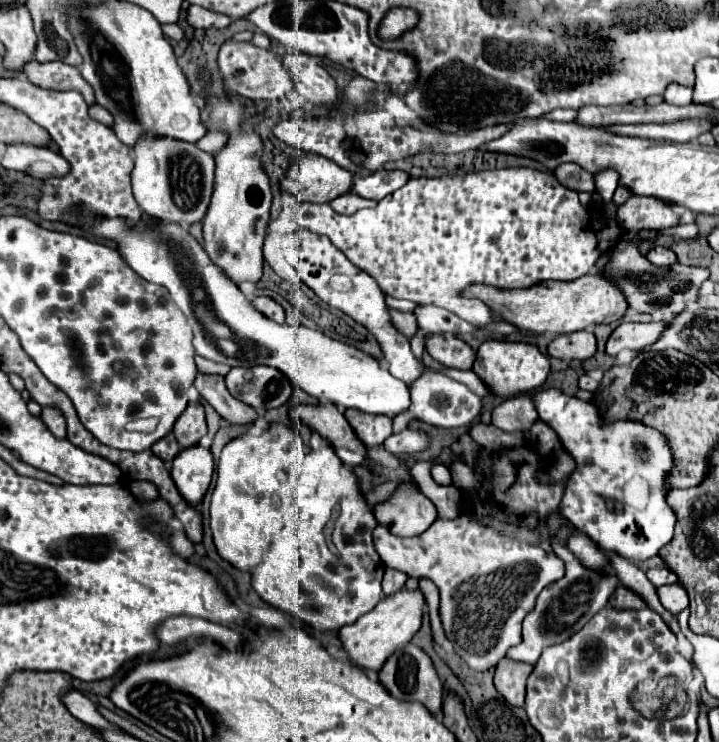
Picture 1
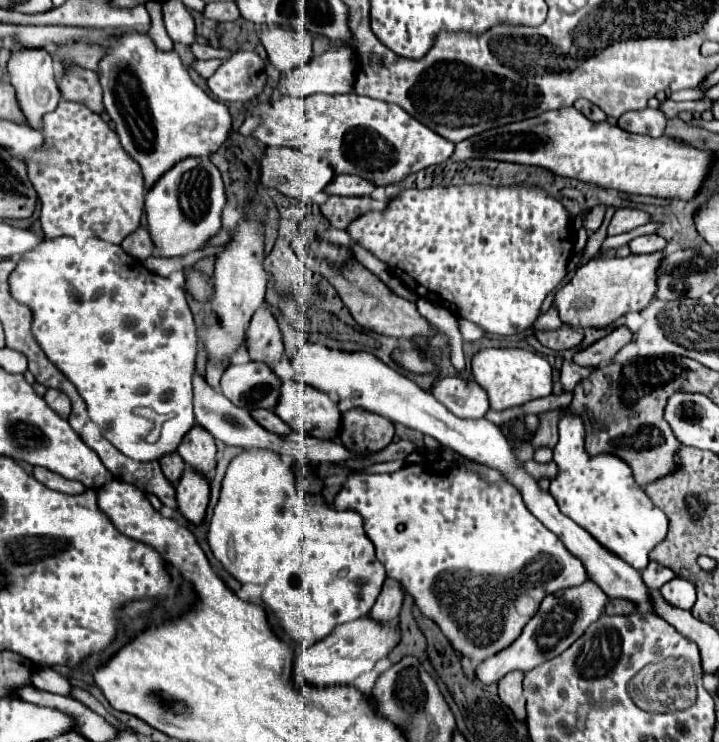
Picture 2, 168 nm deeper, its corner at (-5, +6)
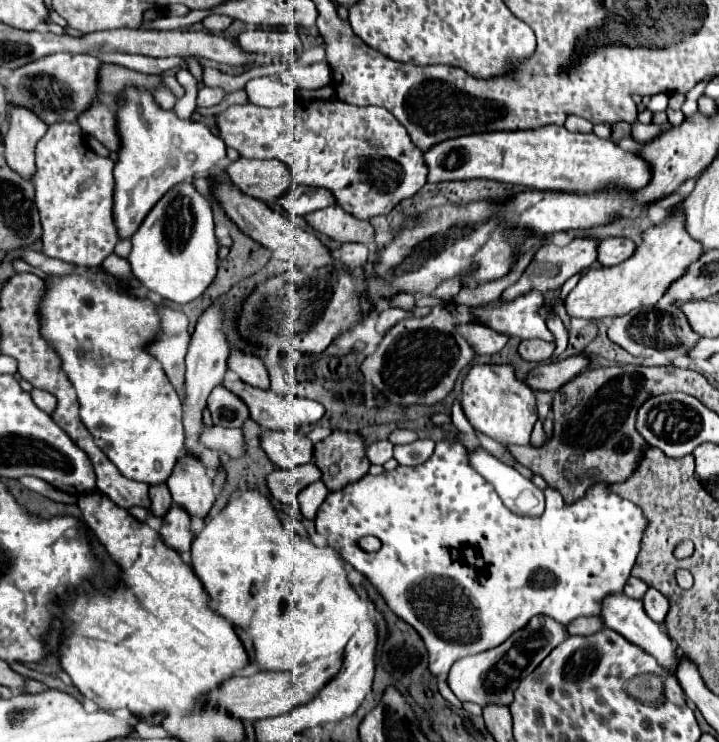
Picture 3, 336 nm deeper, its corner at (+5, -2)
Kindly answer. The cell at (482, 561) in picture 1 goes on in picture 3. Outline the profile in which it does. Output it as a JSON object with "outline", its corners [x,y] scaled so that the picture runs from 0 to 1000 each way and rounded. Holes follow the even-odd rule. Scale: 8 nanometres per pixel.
{"outline":[[[611,597],[605,602],[605,611],[599,619],[594,619],[586,627],[577,629],[552,629],[547,635],[535,635],[530,640],[508,640],[502,643],[497,651],[485,651],[471,662],[460,662],[455,667],[455,673],[449,675],[449,681],[441,689],[438,697],[438,708],[441,708],[441,718],[452,721],[458,735],[463,735],[469,743],[474,743],[477,753],[485,756],[499,772],[505,772],[516,788],[522,788],[522,794],[535,805],[538,815],[558,832],[563,834],[572,845],[580,848],[580,853],[588,858],[591,872],[597,877],[597,902],[608,910],[616,912],[627,904],[630,894],[638,891],[641,885],[650,883],[663,883],[672,880],[677,875],[686,875],[691,869],[697,869],[700,864],[705,864],[716,850],[722,850],[725,845],[730,845],[736,840],[736,834],[741,829],[764,829],[780,840],[794,840],[803,832],[819,832],[819,829],[833,829],[836,826],[836,807],[847,799],[864,799],[872,780],[878,778],[878,767],[883,761],[883,753],[892,743],[892,726],[894,726],[894,716],[900,713],[903,702],[894,694],[894,689],[883,681],[875,678],[872,673],[864,673],[847,651],[836,648],[836,651],[825,651],[816,664],[797,675],[797,678],[786,678],[777,659],[761,654],[755,659],[758,664],[758,691],[750,699],[727,699],[722,694],[713,694],[691,670],[691,664],[686,662],[686,656],[680,656],[680,651],[675,651],[675,646],[669,646],[669,640],[663,640],[661,635],[655,635],[652,624],[647,624],[647,605],[644,602],[624,602],[624,597]],[[510,721],[522,721],[530,726],[530,740],[524,745],[510,745],[502,737],[497,737],[497,726],[510,724]]]}

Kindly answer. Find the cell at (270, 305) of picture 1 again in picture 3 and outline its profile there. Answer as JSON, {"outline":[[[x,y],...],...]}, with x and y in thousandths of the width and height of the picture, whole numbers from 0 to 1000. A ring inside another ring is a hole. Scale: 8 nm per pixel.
{"outline":[[[324,470],[316,484],[316,492],[335,511],[341,511],[341,516],[352,522],[374,522],[374,500],[357,478],[335,470]]]}

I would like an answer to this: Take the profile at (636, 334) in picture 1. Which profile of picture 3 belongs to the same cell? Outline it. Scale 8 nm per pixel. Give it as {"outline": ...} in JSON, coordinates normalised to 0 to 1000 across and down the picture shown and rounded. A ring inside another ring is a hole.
{"outline":[[[803,476],[803,478],[794,478],[775,489],[750,492],[750,495],[739,497],[733,516],[736,516],[736,522],[750,524],[750,527],[775,527],[777,522],[791,516],[797,508],[811,503],[819,495],[819,489],[822,489],[819,478]]]}

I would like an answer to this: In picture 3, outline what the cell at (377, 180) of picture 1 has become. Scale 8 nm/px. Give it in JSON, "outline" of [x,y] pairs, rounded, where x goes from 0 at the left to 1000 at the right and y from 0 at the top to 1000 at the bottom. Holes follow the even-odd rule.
{"outline":[[[413,249],[391,268],[391,276],[410,292],[421,292],[427,287],[435,287],[441,282],[458,279],[466,274],[466,265],[460,263],[458,255],[446,252],[427,252],[427,249]]]}

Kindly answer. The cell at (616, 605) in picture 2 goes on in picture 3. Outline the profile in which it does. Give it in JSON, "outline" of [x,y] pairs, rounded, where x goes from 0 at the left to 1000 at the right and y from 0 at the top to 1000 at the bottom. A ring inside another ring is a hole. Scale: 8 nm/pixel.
{"outline":[[[805,832],[789,842],[791,856],[825,856],[841,845],[839,834],[830,832]]]}

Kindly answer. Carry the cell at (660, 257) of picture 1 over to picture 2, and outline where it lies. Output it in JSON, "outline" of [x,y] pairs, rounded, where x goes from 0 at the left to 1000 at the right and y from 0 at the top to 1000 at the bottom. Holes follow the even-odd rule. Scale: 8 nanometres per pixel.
{"outline":[[[894,317],[894,319],[883,319],[880,325],[875,325],[875,336],[878,341],[911,341],[911,338],[925,338],[928,325],[917,317]]]}

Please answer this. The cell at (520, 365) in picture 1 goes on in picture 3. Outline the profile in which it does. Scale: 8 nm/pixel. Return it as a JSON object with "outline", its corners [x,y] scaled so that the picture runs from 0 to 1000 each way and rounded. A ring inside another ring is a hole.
{"outline":[[[658,492],[644,511],[641,546],[652,570],[702,600],[733,600],[747,567],[744,527],[716,508],[713,492]]]}

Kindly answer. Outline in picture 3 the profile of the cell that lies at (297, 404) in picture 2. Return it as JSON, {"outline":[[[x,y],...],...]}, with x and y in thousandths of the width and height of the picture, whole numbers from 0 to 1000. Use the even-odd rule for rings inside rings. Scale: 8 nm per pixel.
{"outline":[[[332,508],[330,511],[313,511],[310,516],[313,522],[318,522],[327,532],[335,532],[335,538],[341,538],[344,549],[346,549],[346,557],[349,557],[349,565],[357,567],[363,575],[369,578],[385,578],[385,581],[396,581],[402,578],[402,573],[410,573],[416,578],[427,575],[427,573],[435,573],[441,570],[452,551],[449,546],[444,546],[441,540],[433,540],[433,538],[419,538],[419,535],[405,535],[405,532],[388,532],[377,524],[360,524],[360,522],[352,522],[352,519],[344,519],[341,513],[335,513]]]}

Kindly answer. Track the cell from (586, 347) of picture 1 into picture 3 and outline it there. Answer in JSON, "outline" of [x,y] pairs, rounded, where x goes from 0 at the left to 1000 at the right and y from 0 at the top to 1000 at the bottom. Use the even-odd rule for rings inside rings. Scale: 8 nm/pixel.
{"outline":[[[733,457],[733,460],[725,460],[722,465],[722,478],[730,487],[744,487],[744,489],[766,484],[769,473],[772,473],[772,462],[755,460],[755,457]]]}

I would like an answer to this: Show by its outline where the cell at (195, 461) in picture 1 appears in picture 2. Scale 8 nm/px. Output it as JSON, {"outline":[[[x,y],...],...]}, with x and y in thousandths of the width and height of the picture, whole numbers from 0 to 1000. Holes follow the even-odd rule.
{"outline":[[[260,632],[249,654],[243,654],[243,662],[246,662],[246,686],[255,691],[260,702],[266,702],[268,708],[277,708],[285,697],[285,686],[291,678],[288,646]]]}

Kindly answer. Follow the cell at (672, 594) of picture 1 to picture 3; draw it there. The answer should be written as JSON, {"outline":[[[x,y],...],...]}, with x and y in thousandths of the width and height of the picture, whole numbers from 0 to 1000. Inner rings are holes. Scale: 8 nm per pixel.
{"outline":[[[908,791],[894,802],[894,815],[897,815],[897,823],[903,826],[903,832],[908,837],[914,837],[914,840],[925,837],[928,826],[930,826],[930,818],[933,818],[930,807],[919,796],[914,796]]]}

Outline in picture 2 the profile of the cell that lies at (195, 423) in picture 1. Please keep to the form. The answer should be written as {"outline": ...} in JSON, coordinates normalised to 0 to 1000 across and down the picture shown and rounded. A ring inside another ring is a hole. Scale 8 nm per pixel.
{"outline":[[[268,575],[263,586],[257,586],[246,611],[268,635],[285,640],[288,646],[293,643],[293,635],[299,635],[302,629],[299,592],[293,592],[293,586],[282,581],[282,575]]]}

